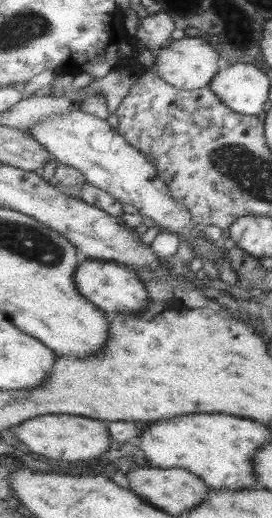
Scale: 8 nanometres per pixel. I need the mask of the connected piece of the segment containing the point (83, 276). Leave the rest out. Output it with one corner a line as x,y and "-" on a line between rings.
82,257
77,267
76,280
81,294
106,312
135,314
145,310
152,301
144,286
145,279
138,277
133,269
126,268
118,262

